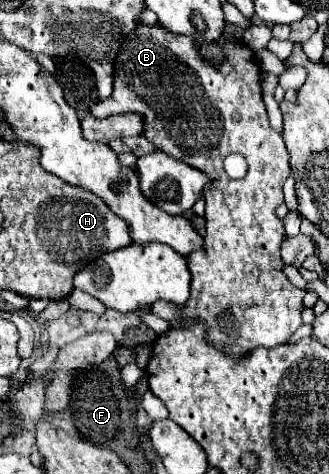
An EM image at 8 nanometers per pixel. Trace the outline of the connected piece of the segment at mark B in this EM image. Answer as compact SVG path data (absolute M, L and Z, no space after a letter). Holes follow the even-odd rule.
M140 21L132 33L122 41L114 57L114 91L106 101L92 107L94 117L108 117L116 113L140 113L144 119L142 135L170 157L192 165L206 173L210 183L204 187L206 199L206 237L204 247L192 251L186 261L191 273L191 293L184 307L168 301L156 301L152 305L154 315L166 321L178 317L198 319L208 325L206 341L224 355L242 359L246 353L258 347L276 347L290 339L290 335L302 325L302 299L304 291L294 287L282 273L280 245L286 237L282 221L274 215L274 209L284 203L282 185L290 175L290 155L282 141L282 133L274 131L266 117L266 107L260 89L260 67L252 55L252 49L240 41L216 41L220 47L220 63L212 63L198 51L198 41L186 35L176 35L162 25L146 25ZM230 153L246 157L248 173L244 179L230 179L222 167L222 161Z

